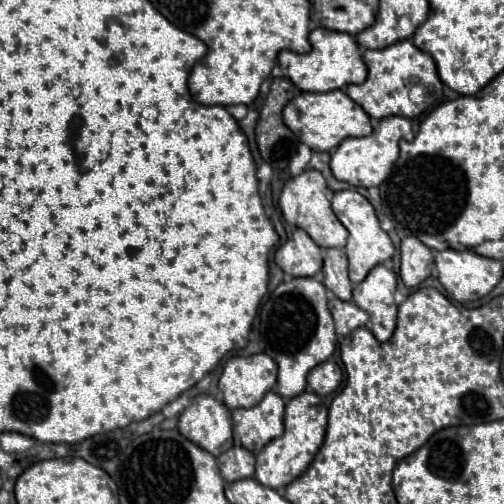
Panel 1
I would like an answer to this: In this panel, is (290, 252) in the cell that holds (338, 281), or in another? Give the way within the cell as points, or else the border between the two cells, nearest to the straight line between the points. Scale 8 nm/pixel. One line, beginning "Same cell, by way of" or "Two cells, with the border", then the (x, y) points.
Two cells, with the border (320, 276), (325, 256), (324, 250)

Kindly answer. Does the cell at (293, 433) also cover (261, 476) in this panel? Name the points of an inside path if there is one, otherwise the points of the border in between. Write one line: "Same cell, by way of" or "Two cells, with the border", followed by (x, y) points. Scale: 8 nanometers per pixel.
Same cell, by way of (275, 468), (261, 471)

